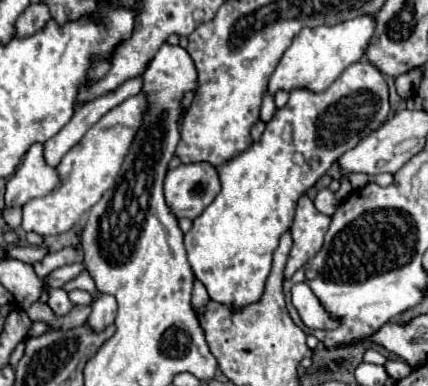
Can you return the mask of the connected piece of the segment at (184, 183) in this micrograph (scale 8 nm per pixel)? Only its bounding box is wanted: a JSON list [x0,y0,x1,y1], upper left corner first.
[165,164,221,218]

